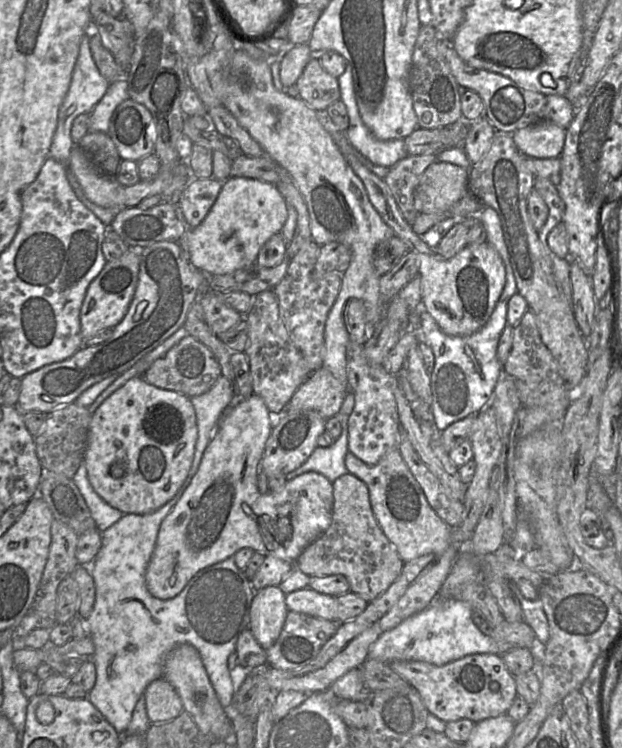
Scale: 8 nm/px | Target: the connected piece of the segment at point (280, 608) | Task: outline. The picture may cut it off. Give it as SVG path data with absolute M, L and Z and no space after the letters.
M278 586L255 592L250 609L249 629L262 648L267 650L278 639L289 612L286 594Z

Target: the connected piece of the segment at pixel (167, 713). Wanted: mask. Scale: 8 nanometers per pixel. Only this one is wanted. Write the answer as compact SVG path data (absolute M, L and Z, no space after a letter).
M163 677L152 681L143 696L147 715L152 724L169 722L184 711L179 694Z

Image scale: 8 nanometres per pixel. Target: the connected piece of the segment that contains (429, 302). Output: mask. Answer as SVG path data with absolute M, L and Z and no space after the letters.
M489 242L468 244L450 259L421 254L419 264L423 305L444 333L471 335L489 321L506 283L504 263Z

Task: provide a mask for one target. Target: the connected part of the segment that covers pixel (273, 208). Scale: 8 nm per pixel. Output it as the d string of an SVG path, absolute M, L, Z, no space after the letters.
M230 177L226 181L222 182L222 187L219 196L215 201L214 205L212 206L211 210L209 211L208 215L205 217L205 219L200 223L200 225L195 227L194 229L190 227L190 232L188 233L188 260L195 268L202 271L208 276L224 275L232 273L239 269L248 268L256 264L256 260L262 246L273 235L281 232L287 218L288 218L288 204L283 195L280 193L280 191L277 189L277 187L274 184L263 182L258 179L251 179L245 177Z

